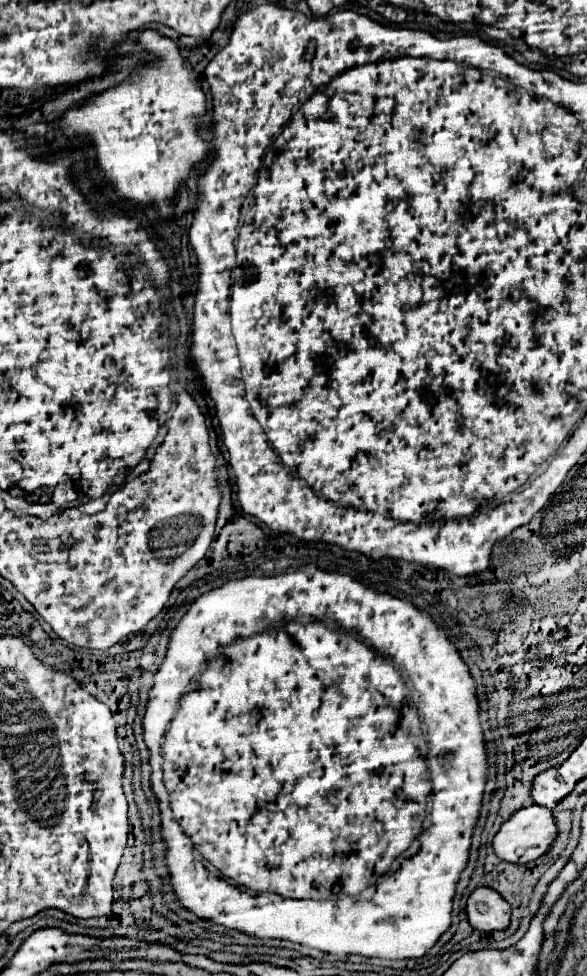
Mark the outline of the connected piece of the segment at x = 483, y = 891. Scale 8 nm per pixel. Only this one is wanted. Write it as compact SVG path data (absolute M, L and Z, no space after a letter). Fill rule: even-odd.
M479 887L467 901L467 917L473 929L505 931L511 923L511 905L489 887Z

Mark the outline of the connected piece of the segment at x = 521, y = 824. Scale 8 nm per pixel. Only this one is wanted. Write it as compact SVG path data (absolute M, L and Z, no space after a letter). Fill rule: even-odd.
M531 805L531 807L517 811L515 815L511 815L511 819L495 835L493 849L495 849L497 857L503 861L531 863L531 861L539 859L541 855L545 855L551 849L555 839L557 839L557 823L555 823L553 811L539 807L539 805Z

